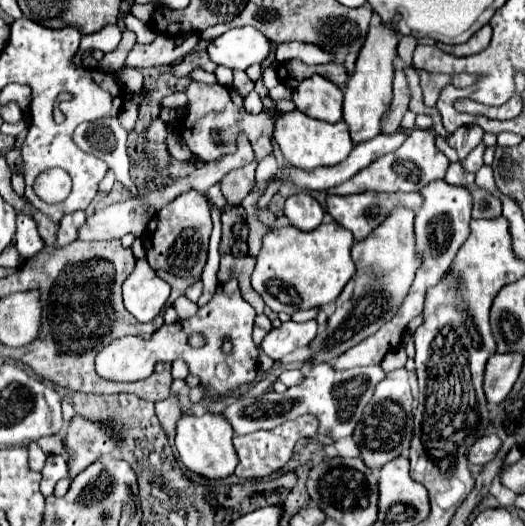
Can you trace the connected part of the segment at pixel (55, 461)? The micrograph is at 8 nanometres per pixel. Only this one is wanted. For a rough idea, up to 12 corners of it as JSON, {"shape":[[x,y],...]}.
{"shape":[[48,455],[41,473],[41,493],[50,497],[66,477],[66,459]]}

